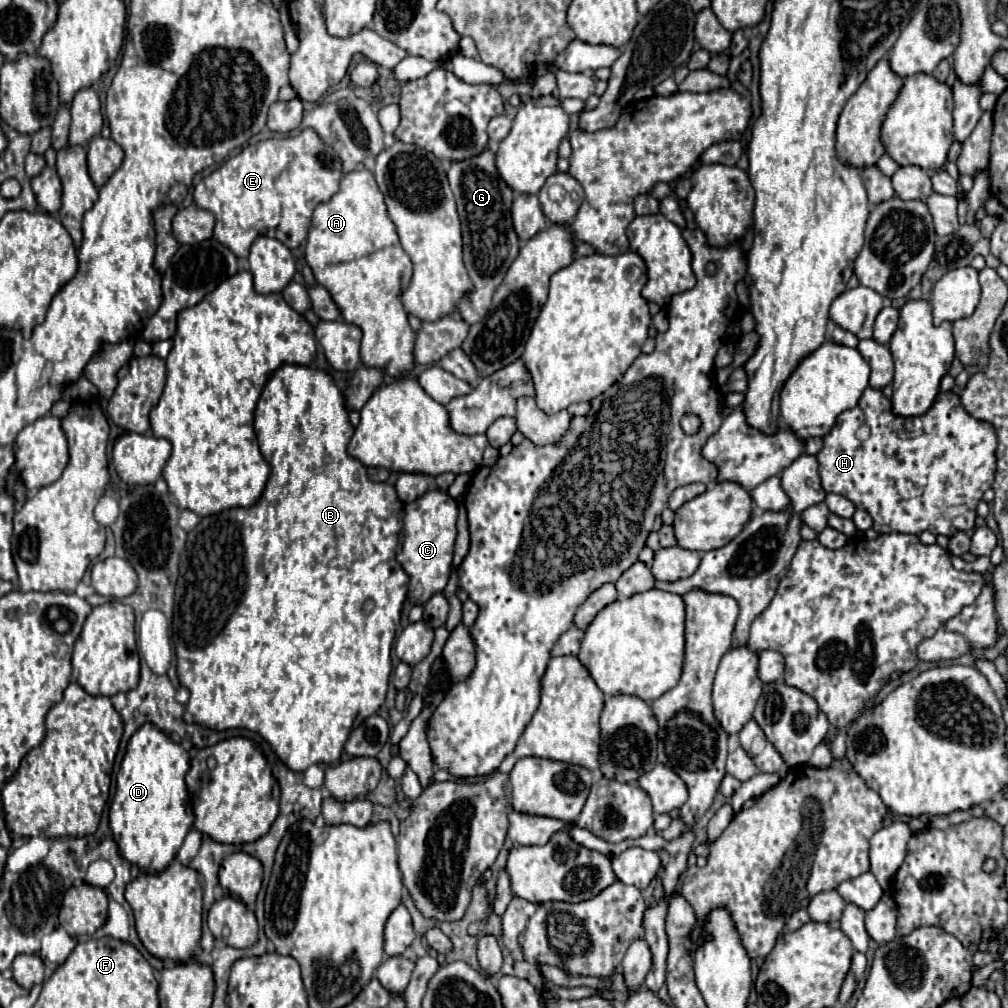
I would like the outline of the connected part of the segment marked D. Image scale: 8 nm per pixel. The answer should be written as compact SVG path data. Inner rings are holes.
M144 723L128 741L126 755L116 775L116 793L110 805L110 827L122 857L146 873L164 871L176 857L186 833L192 829L194 815L186 791L186 771L190 769L188 751L170 735Z

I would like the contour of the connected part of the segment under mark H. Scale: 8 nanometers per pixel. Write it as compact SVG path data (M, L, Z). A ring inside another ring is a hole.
M868 387L868 389L862 393L858 405L852 407L852 409L842 411L842 413L838 415L834 427L830 429L830 433L824 437L824 447L822 447L820 453L818 453L820 481L822 481L824 491L826 491L826 493L832 491L832 493L844 495L844 497L850 499L858 509L868 511L870 517L874 519L874 529L876 529L878 533L912 533L912 535L920 535L922 531L930 531L930 533L934 533L934 535L946 535L946 537L950 537L950 535L954 535L956 531L972 531L972 529L976 527L976 523L974 523L974 521L976 521L976 505L978 505L978 501L982 499L982 493L984 493L986 489L990 489L992 483L994 483L994 467L996 467L994 453L996 453L998 441L996 441L996 433L994 433L992 425L986 423L986 421L978 421L978 419L970 417L970 415L966 413L966 409L962 407L960 397L954 395L952 391L948 391L948 393L938 393L938 399L932 403L930 411L926 411L924 415L920 415L918 437L906 437L906 439L904 439L904 437L898 435L900 429L908 429L908 431L910 431L910 425L906 427L904 421L906 421L904 417L900 417L900 415L896 417L896 415L892 413L892 403L890 403L890 399L886 399L886 397L882 395L880 389ZM864 425L870 429L870 435L868 435L868 439L858 439L858 431L860 431L860 427L864 427ZM960 505L966 505L966 511L962 511L962 513L956 515L956 517L946 517L946 511L948 511L950 507L960 507Z

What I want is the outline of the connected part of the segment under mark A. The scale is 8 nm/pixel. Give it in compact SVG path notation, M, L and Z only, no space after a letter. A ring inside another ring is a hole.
M368 169L346 173L340 181L338 193L330 201L320 203L314 209L312 225L310 225L308 239L306 239L306 263L310 265L318 285L326 287L334 303L338 303L338 309L344 321L354 323L362 329L364 337L362 337L360 355L364 363L376 365L384 369L384 373L390 373L392 377L408 373L414 361L412 349L414 349L416 333L408 325L408 315L402 307L400 295L402 295L402 287L406 287L412 277L412 263L400 245L392 219L388 217L384 195L376 185L374 173L370 173Z

